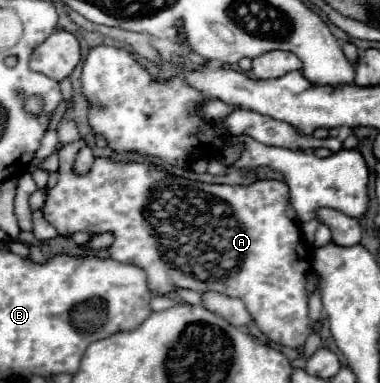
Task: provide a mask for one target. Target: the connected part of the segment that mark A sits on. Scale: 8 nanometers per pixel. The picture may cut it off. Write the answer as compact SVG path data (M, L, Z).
M81 140L61 146L61 150L59 150L59 180L49 190L49 194L45 198L45 204L43 204L43 214L45 214L45 218L49 218L49 224L53 224L57 234L73 236L75 232L93 232L93 234L113 232L115 234L115 242L109 248L109 256L119 260L119 262L135 262L135 266L141 266L147 272L147 276L149 276L149 286L151 286L153 292L167 294L167 292L173 292L173 288L181 286L181 288L189 288L189 290L195 290L195 292L215 290L215 292L239 298L239 300L243 300L243 304L245 304L247 312L251 314L251 318L255 320L257 328L269 340L273 340L277 344L283 344L283 346L289 346L289 348L299 348L299 346L305 344L305 340L307 340L307 336L311 332L309 330L311 320L309 320L309 310L307 310L307 296L309 294L305 290L305 280L307 280L307 274L311 270L311 258L309 258L309 246L305 246L305 238L303 238L301 226L295 224L285 214L287 204L289 204L289 186L285 182L281 182L281 180L259 180L259 182L253 182L249 186L199 184L199 182L193 182L193 180L187 180L187 178L169 176L169 174L165 174L163 170L159 170L159 168L155 168L151 164L143 164L143 162L125 164L125 162L113 162L113 160L107 160L107 158L95 158L95 164L93 164L91 172L85 174L85 176L79 176L79 174L73 172L73 160L75 160L77 152L83 146L85 146L85 142L81 142Z

